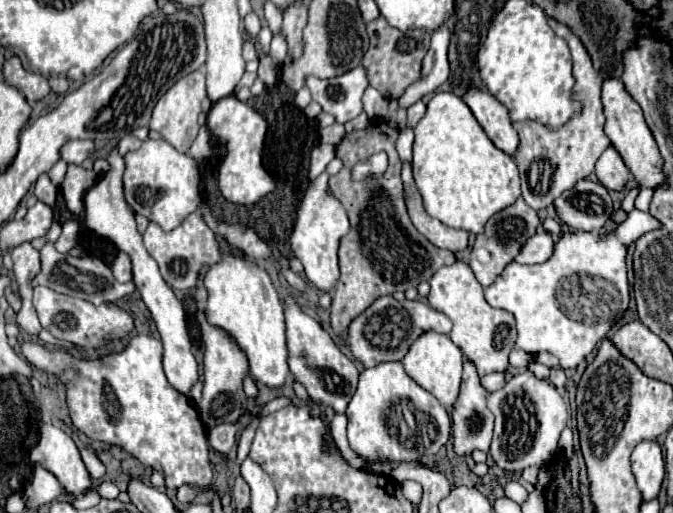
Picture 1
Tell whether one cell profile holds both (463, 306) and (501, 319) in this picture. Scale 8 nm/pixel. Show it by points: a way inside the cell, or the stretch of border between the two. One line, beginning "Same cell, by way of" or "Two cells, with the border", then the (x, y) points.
Same cell, by way of (478, 317), (496, 313)

